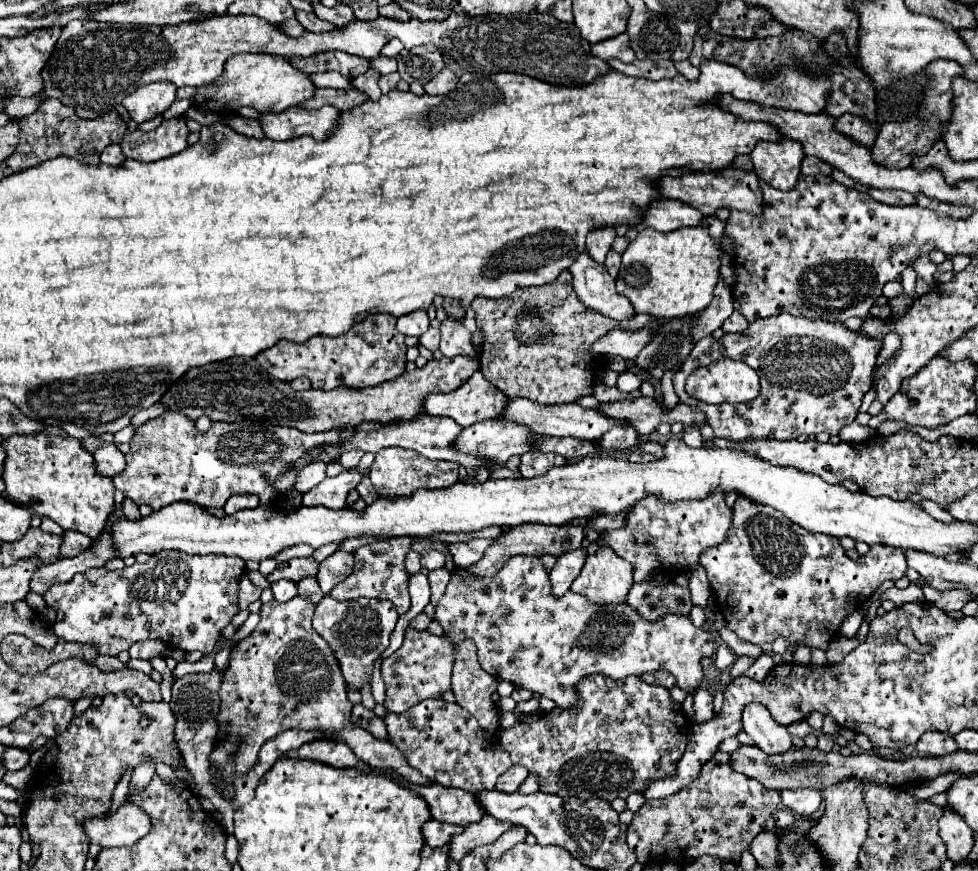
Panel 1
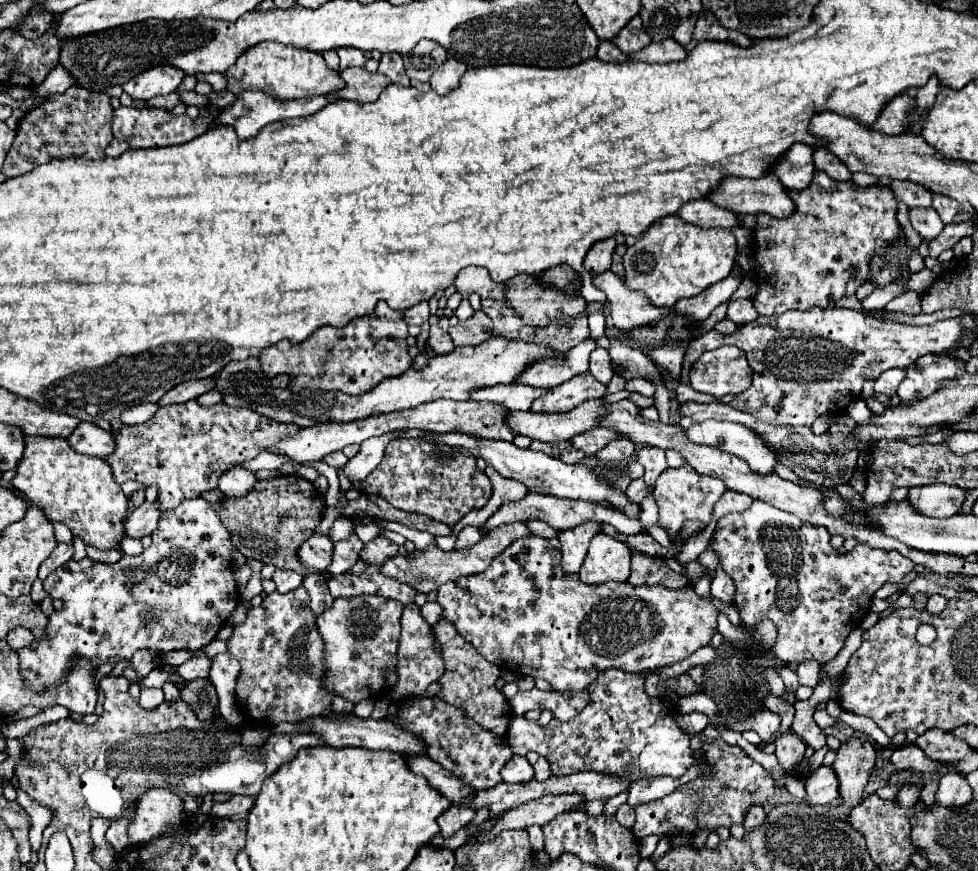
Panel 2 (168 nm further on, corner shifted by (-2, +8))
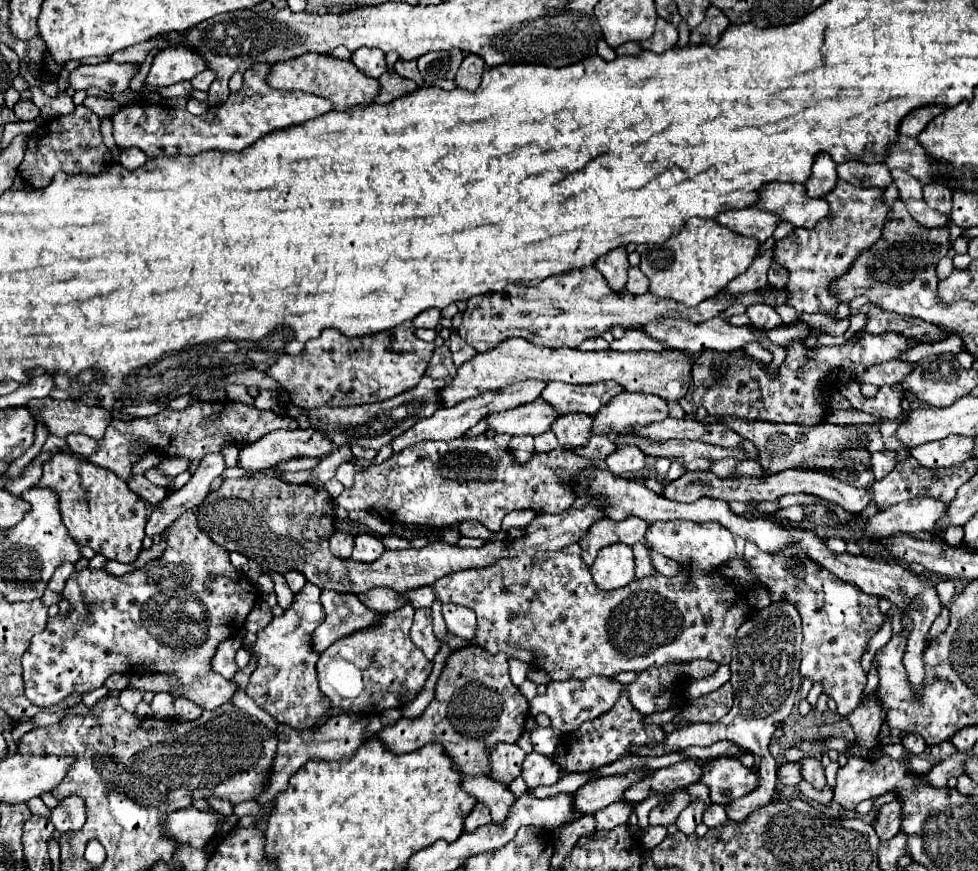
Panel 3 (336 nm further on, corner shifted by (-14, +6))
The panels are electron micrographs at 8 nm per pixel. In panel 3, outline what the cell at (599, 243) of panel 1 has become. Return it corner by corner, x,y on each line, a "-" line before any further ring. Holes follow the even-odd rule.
617,247
615,251
609,251
607,255
603,255
595,267
603,273
603,277
607,279
611,291
621,293
625,289
627,283
627,269
629,269
629,261
627,261
627,251
625,247

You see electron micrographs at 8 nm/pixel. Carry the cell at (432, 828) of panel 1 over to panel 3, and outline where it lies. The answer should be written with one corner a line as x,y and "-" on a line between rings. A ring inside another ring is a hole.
477,803
475,809
469,813
469,817
465,819
465,831
475,831
483,825
487,825
491,821
491,813
487,807
483,807
483,803

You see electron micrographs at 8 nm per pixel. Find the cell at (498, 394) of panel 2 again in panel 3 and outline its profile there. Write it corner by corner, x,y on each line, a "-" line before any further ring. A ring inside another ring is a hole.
549,383
541,397
551,403
561,413
587,413
595,415
603,405
607,405
623,387
617,383
595,383
595,385
567,385
567,383

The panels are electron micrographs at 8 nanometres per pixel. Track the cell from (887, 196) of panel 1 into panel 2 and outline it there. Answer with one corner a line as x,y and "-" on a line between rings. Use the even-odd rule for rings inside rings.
893,181
891,187
899,201
903,201
907,207
931,207
931,191
923,189
921,185
911,181

